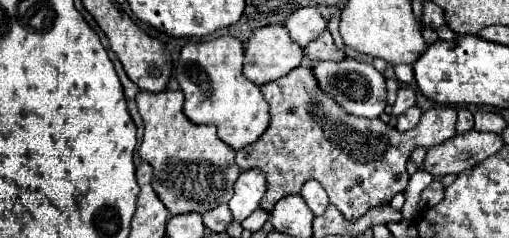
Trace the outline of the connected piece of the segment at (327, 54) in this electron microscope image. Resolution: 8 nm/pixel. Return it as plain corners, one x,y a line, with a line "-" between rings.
325,30
319,38
315,38
313,42
309,42
309,44
305,46
305,56
307,56
309,60
313,60
313,62
321,62
321,60
339,62
339,60
347,58
345,52
335,46
335,42
333,42
329,30

